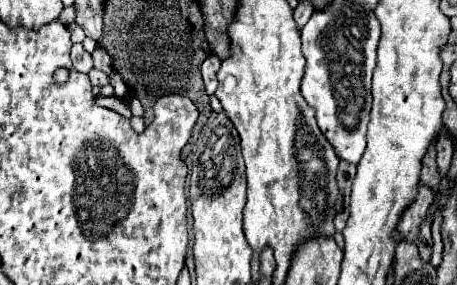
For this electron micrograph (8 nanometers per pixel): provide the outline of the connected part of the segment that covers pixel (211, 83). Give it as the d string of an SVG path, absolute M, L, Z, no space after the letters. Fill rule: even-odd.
M211 54L203 62L203 66L201 66L201 74L203 74L203 80L205 80L205 92L207 94L213 94L215 88L217 88L217 70L219 70L219 64L221 64L221 60L215 54Z

